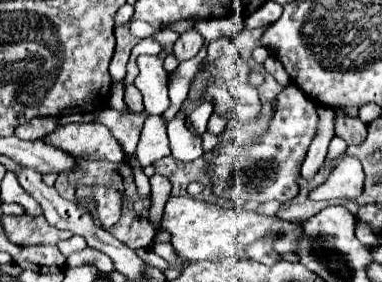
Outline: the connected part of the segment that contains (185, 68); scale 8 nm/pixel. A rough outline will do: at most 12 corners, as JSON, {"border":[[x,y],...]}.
{"border":[[181,61],[169,81],[171,107],[163,113],[167,121],[175,117],[187,99],[189,83],[197,73],[199,61]]}

